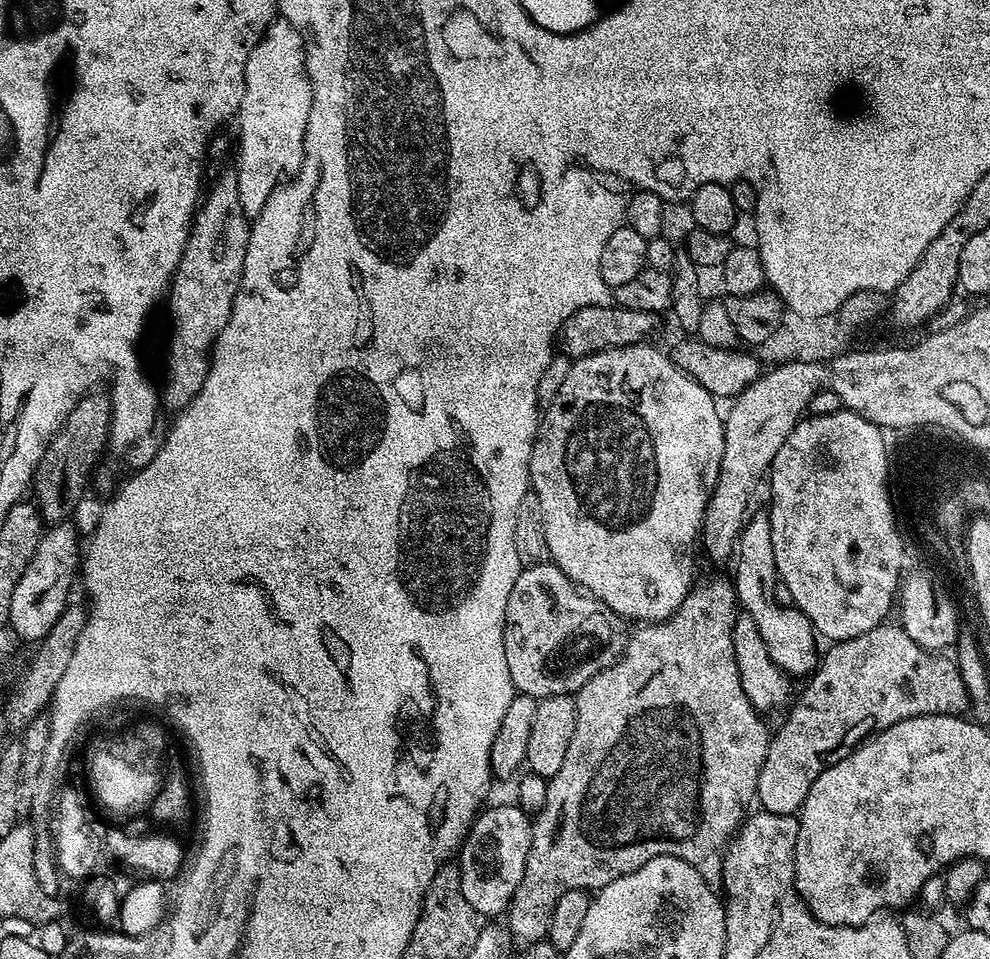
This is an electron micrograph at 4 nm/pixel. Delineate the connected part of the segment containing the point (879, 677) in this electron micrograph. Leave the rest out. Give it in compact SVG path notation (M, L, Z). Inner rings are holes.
M885 622L852 636L848 640L837 640L828 653L819 657L815 672L811 673L808 685L795 697L794 703L787 709L788 717L780 729L771 733L768 742L766 762L758 774L756 800L759 807L770 814L799 813L804 805L810 786L818 774L826 771L831 764L846 758L865 740L886 730L906 718L915 716L958 716L969 711L966 686L956 666L955 659L944 654L933 654L918 646L910 634L896 622Z

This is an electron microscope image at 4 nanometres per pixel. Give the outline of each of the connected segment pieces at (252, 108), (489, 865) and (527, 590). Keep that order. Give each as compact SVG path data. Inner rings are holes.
M288 20L281 22L269 32L267 41L256 49L248 65L248 88L242 94L238 113L240 120L240 153L236 156L236 181L238 198L242 198L242 210L254 218L266 206L266 198L279 188L281 183L296 175L304 161L304 135L306 122L310 118L312 87L308 81L308 71L304 61L304 38Z
M508 802L508 804L496 804L485 807L483 811L476 817L476 821L468 829L468 835L464 837L463 844L458 849L458 867L460 869L460 881L462 882L462 894L466 894L466 902L470 902L470 906L474 906L477 917L484 918L484 916L492 916L488 918L496 918L496 915L507 913L508 903L514 898L514 890L518 890L518 886L522 886L522 874L526 874L526 858L530 854L530 842L532 841L532 822L533 817L527 812L523 812L517 804L514 802Z
M545 562L521 567L518 582L514 582L514 590L510 590L510 602L506 602L504 619L506 666L510 670L513 689L519 695L537 698L575 694L594 678L594 674L609 668L620 658L629 635L629 621L566 578L557 564Z

